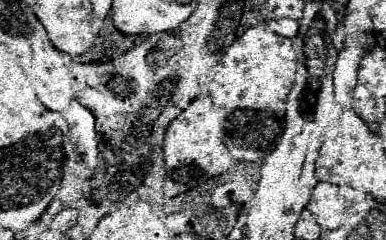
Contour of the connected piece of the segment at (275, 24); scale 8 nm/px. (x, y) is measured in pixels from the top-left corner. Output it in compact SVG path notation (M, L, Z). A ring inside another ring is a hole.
M269 19L267 21L267 29L277 33L277 35L283 35L287 39L293 39L297 35L297 21L293 19Z

